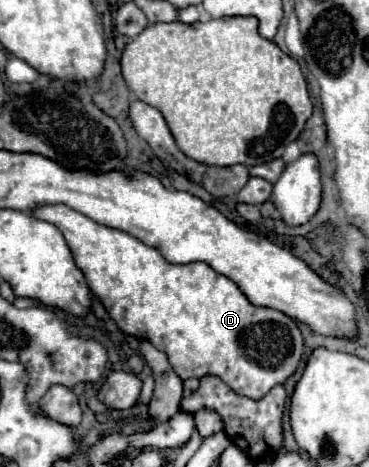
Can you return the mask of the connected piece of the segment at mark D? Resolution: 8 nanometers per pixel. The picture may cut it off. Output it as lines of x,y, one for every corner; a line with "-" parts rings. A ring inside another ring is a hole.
62,204
40,206
32,214
58,226
58,230
64,234
74,254
76,266
84,272
92,294
102,302
116,326
130,336
140,340
148,338
154,346
162,348
168,356
168,362
174,366
174,372
182,380
192,376
218,376
236,394
258,400
266,396
276,384
284,384
298,370
298,364
304,356
304,340
296,320
282,314
280,310
250,304
230,278
218,274
208,264
170,264
156,248
142,244
122,230
100,226
92,218

